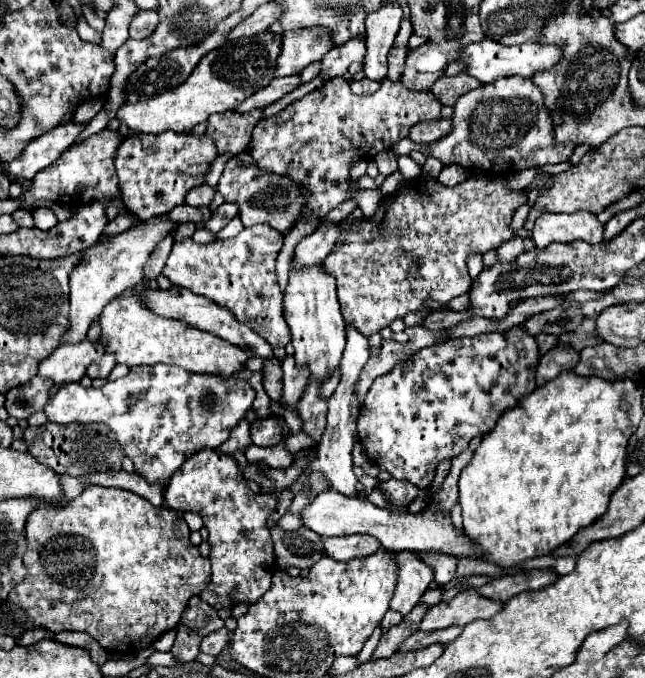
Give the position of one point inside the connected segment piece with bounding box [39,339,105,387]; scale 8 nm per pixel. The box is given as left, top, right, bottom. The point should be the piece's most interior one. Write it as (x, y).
(67, 364)

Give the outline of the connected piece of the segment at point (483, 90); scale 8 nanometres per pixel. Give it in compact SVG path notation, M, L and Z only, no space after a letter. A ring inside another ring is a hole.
M503 77L463 93L453 105L451 133L427 143L431 157L443 165L455 163L455 149L459 147L459 163L471 171L511 175L535 165L563 163L573 153L573 145L553 145L553 127L549 111L541 101L537 87L525 77Z

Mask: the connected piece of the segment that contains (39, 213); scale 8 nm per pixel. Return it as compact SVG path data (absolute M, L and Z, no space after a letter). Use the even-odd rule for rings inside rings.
M41 207L41 209L35 209L33 211L33 219L35 219L35 225L43 231L47 229L53 229L57 225L57 217L55 213L49 209L49 207Z

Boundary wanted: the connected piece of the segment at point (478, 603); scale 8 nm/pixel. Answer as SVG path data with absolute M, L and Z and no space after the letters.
M457 593L451 601L439 603L427 611L419 631L439 631L451 625L467 625L475 619L491 619L503 607L501 601L477 597L477 593Z

